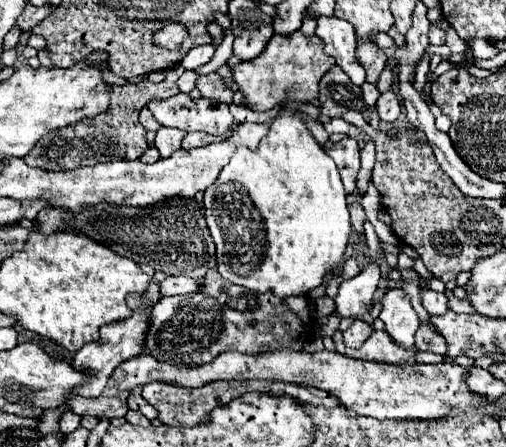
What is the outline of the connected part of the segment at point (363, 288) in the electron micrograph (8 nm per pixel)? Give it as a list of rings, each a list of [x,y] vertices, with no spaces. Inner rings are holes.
[[[368,220],[364,222],[364,232],[368,238],[370,262],[358,276],[340,282],[338,294],[334,298],[334,306],[336,306],[334,314],[338,314],[340,318],[348,318],[348,316],[362,318],[372,306],[372,296],[380,280],[380,268],[378,268],[378,260],[382,258],[380,240]]]

